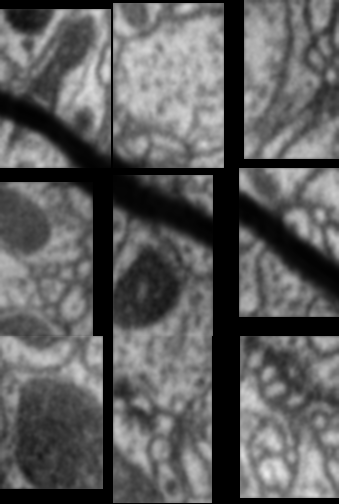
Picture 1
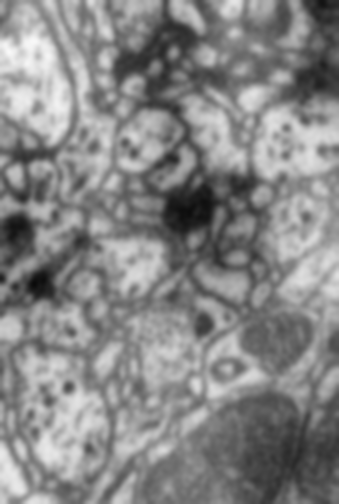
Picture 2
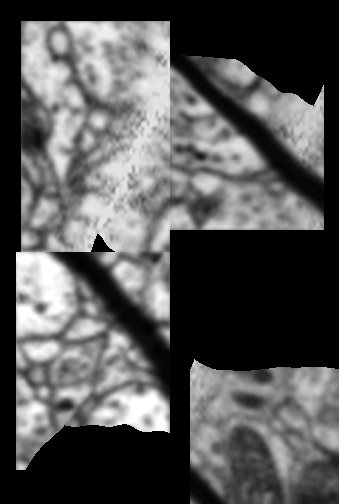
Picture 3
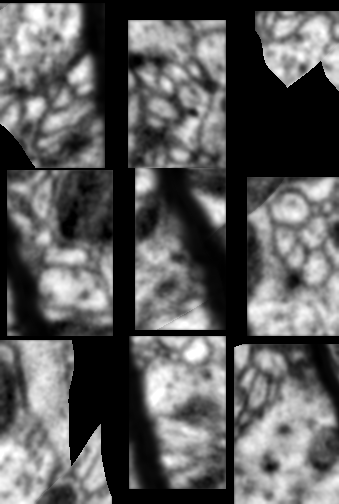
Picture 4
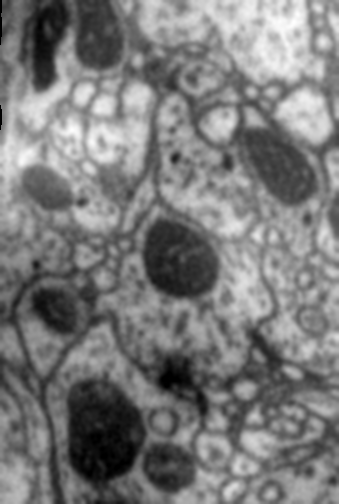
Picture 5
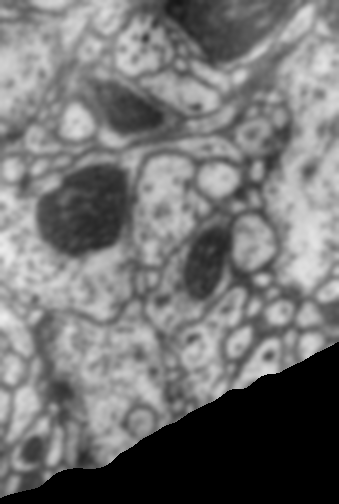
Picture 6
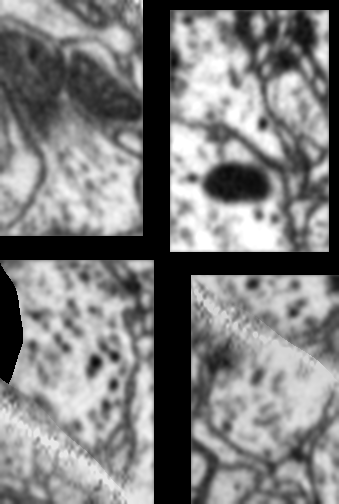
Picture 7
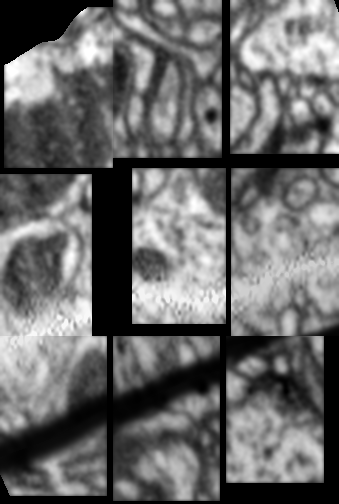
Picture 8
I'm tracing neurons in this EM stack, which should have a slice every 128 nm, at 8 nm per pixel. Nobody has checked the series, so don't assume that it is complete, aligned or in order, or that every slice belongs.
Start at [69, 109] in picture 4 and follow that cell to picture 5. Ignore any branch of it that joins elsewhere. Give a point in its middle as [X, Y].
[257, 440]

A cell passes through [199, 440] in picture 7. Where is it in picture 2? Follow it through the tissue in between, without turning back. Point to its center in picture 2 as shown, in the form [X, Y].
[42, 503]

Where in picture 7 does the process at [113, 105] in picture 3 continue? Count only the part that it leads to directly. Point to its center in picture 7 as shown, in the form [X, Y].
[215, 219]

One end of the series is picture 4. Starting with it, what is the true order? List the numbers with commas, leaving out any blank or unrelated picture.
4, 6, 5, 1, 8, 2, 3, 7

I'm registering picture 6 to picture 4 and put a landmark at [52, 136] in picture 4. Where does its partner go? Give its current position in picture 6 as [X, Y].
[6, 440]

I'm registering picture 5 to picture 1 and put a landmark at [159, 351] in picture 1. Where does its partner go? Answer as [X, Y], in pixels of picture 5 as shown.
[201, 323]

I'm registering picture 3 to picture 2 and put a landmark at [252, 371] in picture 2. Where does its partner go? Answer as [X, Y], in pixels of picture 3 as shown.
[281, 501]

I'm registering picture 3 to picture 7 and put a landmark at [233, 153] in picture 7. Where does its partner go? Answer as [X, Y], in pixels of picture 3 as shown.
[76, 63]

